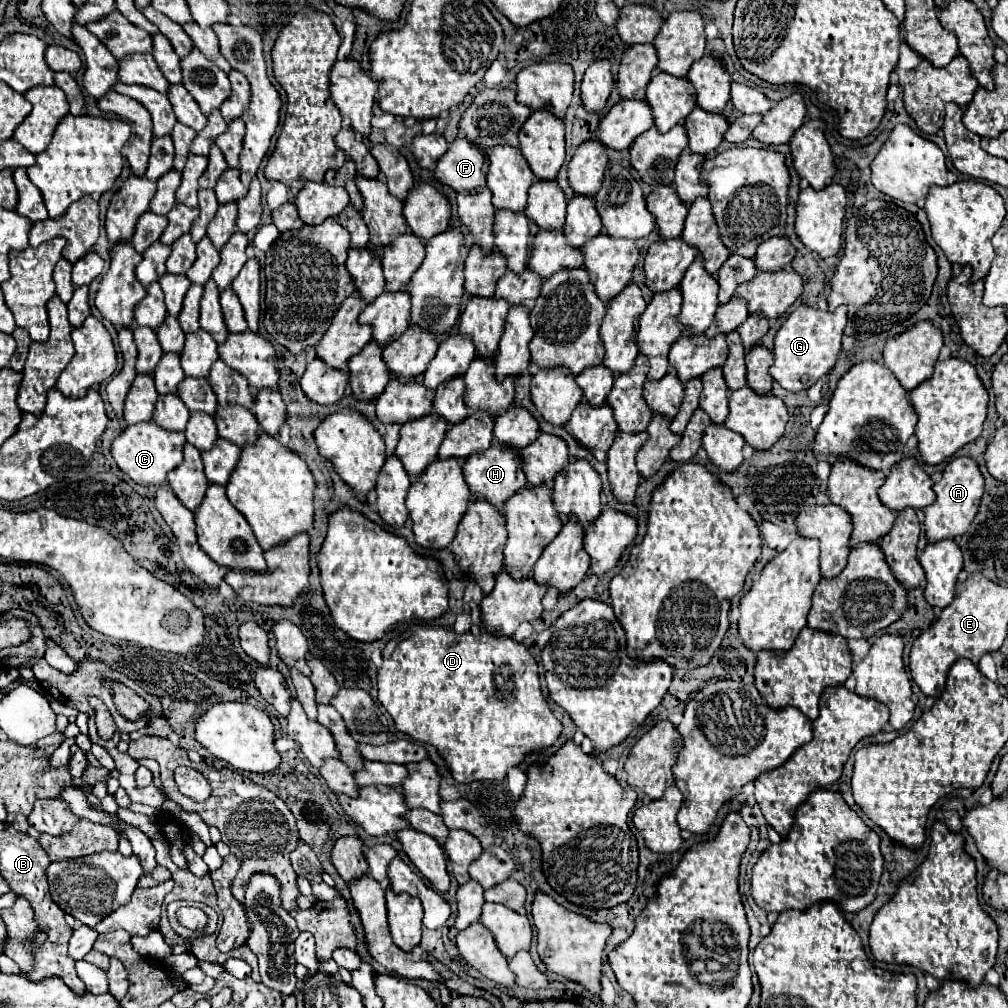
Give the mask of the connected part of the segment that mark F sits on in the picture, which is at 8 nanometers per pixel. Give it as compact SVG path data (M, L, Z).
M458 137L446 155L440 157L434 175L456 193L474 191L486 185L486 157L472 143Z

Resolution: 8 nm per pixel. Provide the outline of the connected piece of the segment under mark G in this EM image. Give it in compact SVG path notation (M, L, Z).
M800 305L794 313L790 313L774 337L774 365L770 367L772 379L778 381L782 389L798 393L810 389L822 375L828 375L842 349L840 339L846 319L846 307L838 307L834 313L830 313Z

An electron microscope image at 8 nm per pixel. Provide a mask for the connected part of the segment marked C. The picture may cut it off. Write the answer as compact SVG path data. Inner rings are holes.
M154 421L128 425L110 445L110 453L114 461L118 463L120 471L124 471L134 483L144 487L156 487L166 483L166 473L180 465L184 459L182 447L184 447L184 433L178 431L166 431L158 427Z

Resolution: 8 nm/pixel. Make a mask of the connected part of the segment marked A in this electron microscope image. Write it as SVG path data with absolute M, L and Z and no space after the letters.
M970 457L952 459L942 471L942 479L934 485L936 501L922 509L924 511L926 541L936 543L940 539L956 539L956 537L960 537L968 529L976 509L980 507L982 491L984 491L984 477L982 477L982 473L978 469L978 463L974 459L970 459Z

